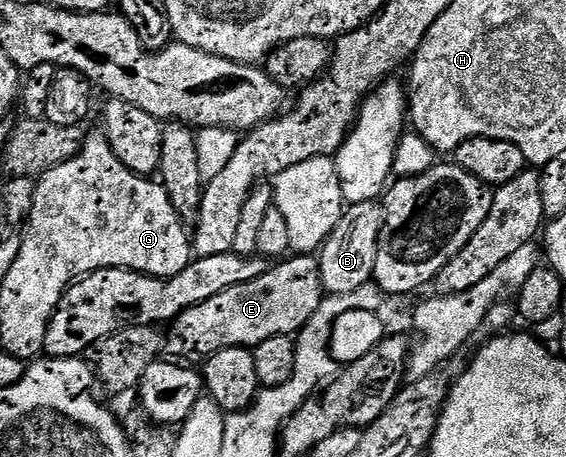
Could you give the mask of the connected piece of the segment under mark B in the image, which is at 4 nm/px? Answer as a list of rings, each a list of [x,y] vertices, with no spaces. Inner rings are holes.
[[[377,201],[351,205],[339,221],[319,254],[319,267],[324,290],[328,294],[343,295],[360,289],[372,280],[375,272],[379,236],[382,233],[386,208]]]

